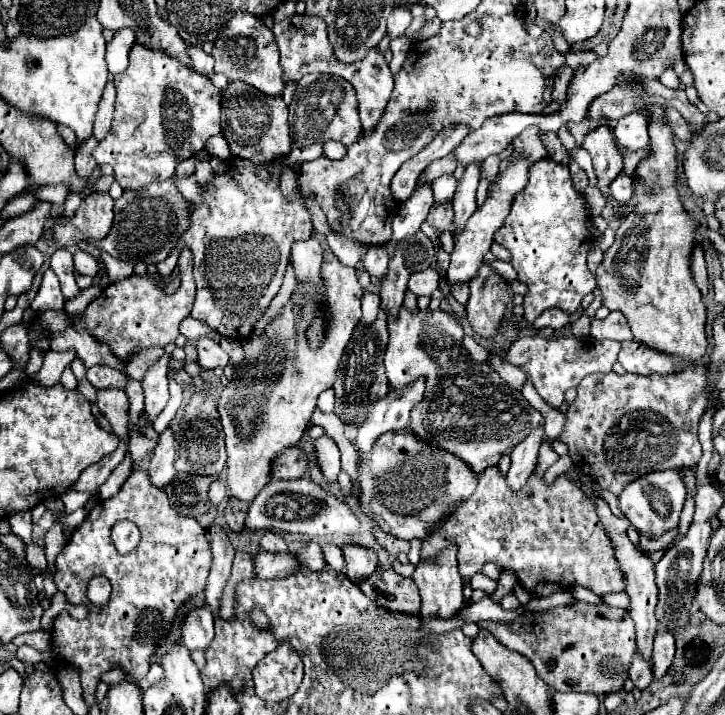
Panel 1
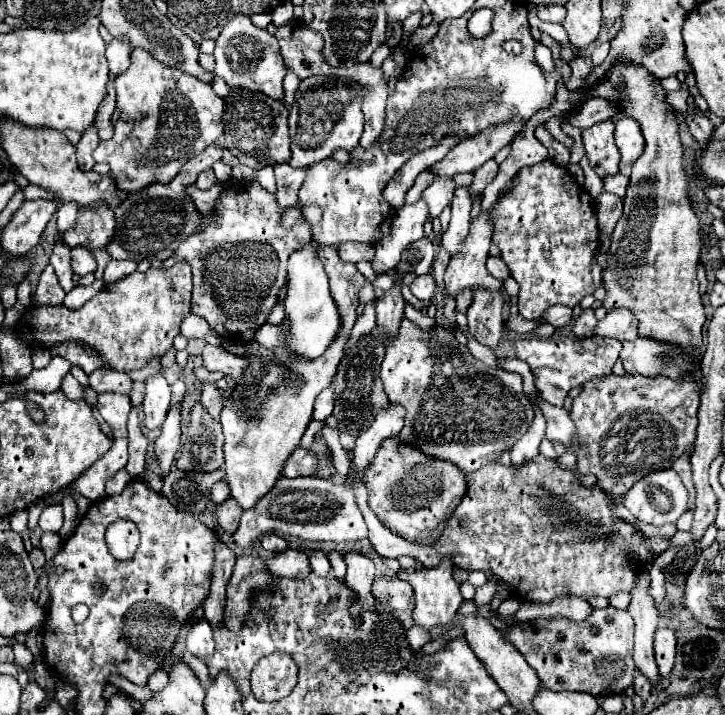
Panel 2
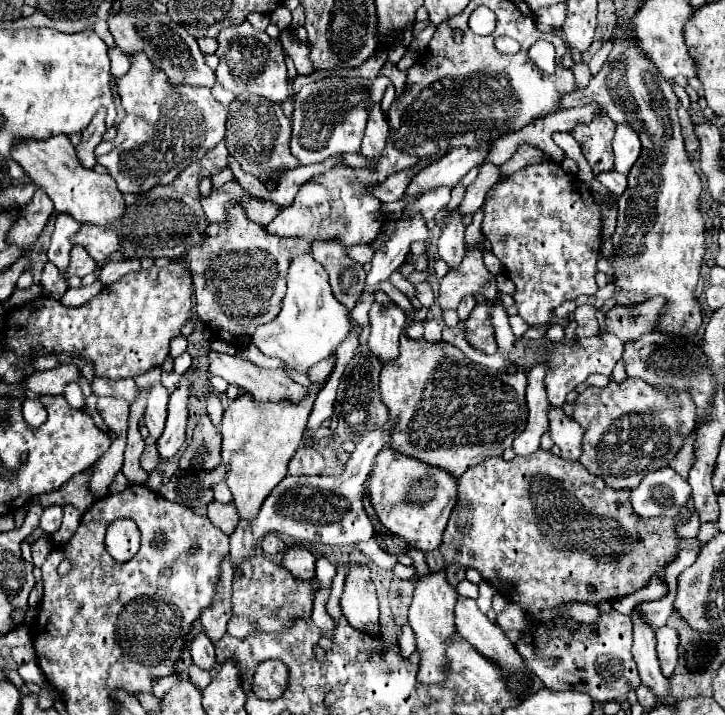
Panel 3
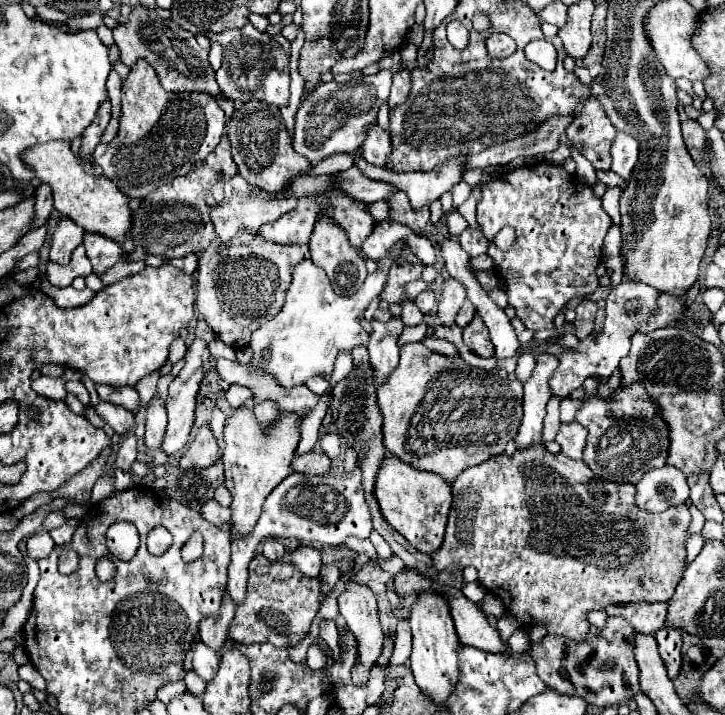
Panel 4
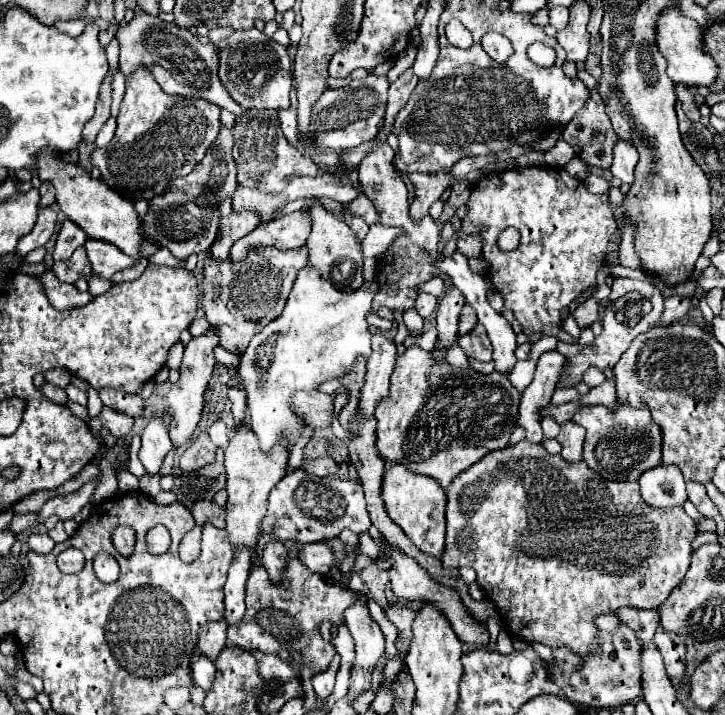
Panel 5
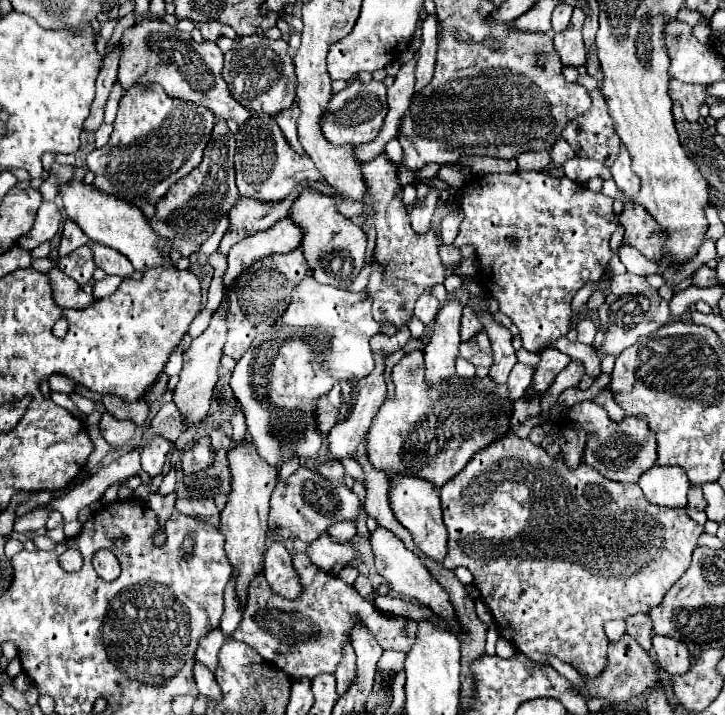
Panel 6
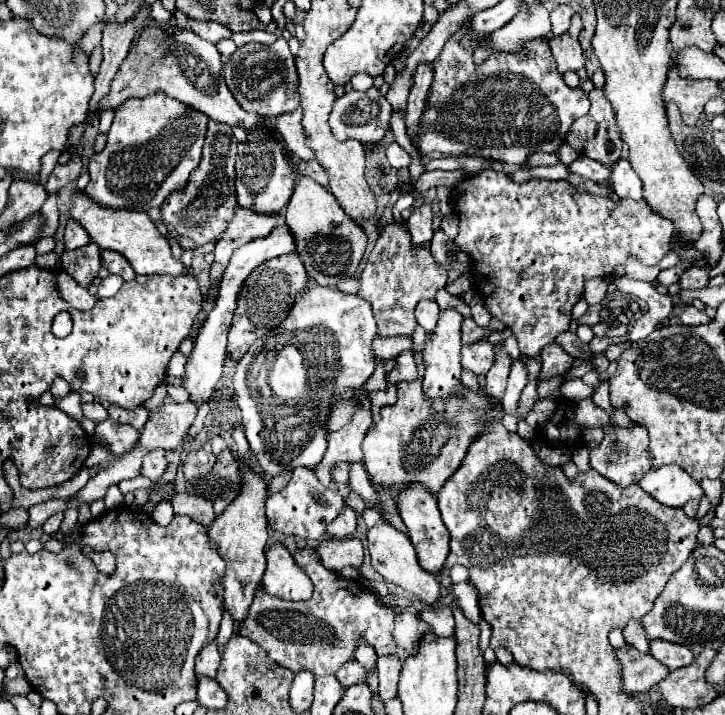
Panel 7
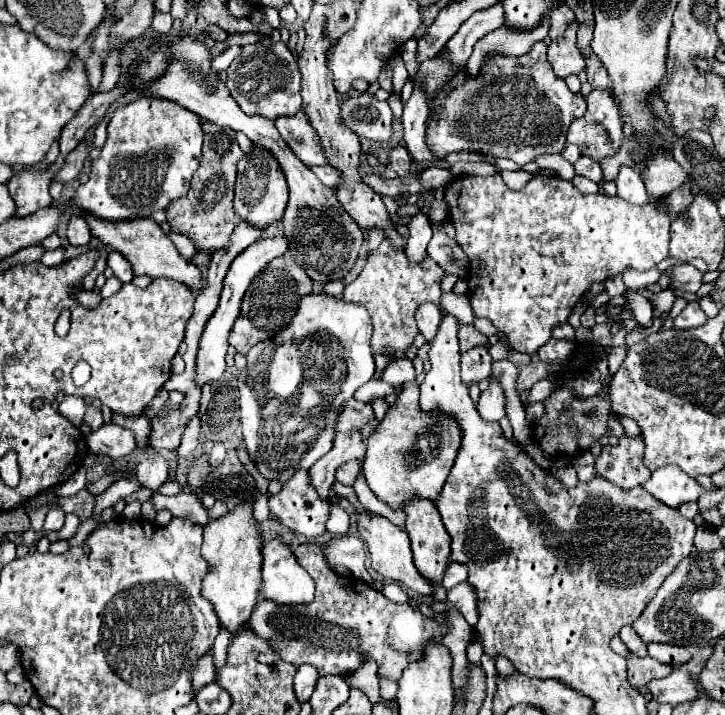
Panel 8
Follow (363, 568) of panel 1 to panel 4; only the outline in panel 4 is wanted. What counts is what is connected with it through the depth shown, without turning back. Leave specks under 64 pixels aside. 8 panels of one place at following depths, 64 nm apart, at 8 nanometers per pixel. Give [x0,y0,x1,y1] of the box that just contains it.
[338,582,384,684]

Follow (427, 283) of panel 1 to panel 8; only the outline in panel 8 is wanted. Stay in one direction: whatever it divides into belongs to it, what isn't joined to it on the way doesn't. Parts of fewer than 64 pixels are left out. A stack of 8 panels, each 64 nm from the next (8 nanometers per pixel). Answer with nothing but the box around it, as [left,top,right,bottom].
[416,304,440,342]

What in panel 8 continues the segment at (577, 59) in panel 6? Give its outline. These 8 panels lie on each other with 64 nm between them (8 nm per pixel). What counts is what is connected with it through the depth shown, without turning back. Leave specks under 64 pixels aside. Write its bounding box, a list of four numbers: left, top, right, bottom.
[548,22,584,78]

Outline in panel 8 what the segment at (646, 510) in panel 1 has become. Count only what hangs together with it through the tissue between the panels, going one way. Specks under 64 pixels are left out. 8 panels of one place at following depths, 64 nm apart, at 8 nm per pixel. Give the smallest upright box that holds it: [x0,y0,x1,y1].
[642,466,704,508]

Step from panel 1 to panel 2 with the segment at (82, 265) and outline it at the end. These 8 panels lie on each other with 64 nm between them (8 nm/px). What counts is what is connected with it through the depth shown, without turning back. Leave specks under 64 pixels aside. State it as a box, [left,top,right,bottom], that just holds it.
[72,248,96,276]

